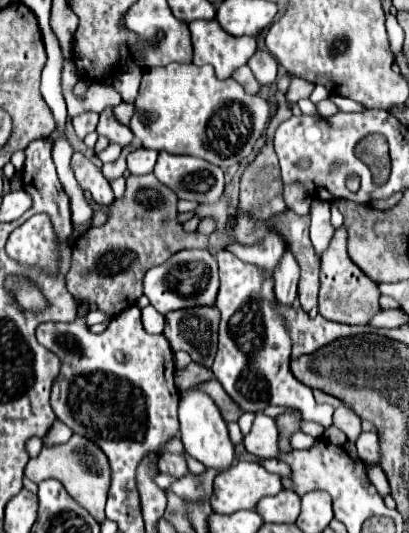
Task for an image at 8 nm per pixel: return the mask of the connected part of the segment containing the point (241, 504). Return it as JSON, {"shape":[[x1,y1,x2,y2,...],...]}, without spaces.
{"shape":[[239,461,215,477,211,505,215,513,223,515,255,509,263,497,277,495,281,489,279,475,265,471,259,463]]}

